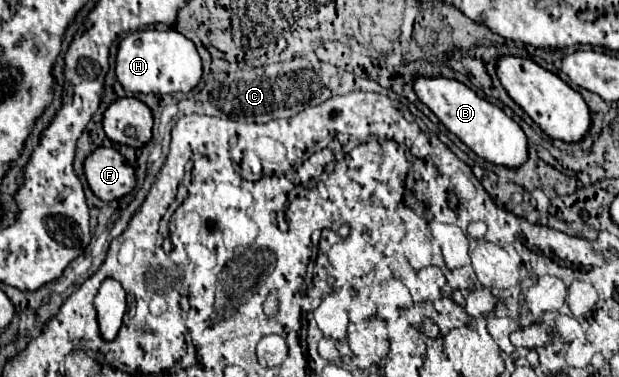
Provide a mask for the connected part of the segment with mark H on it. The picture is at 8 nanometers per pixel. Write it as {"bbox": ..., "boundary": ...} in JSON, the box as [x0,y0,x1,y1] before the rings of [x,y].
{"bbox":[116,30,202,94],"boundary":[[[140,30],[128,34],[116,54],[116,76],[128,92],[144,94],[168,94],[168,92],[190,92],[200,76],[202,62],[192,40],[178,30]]]}

